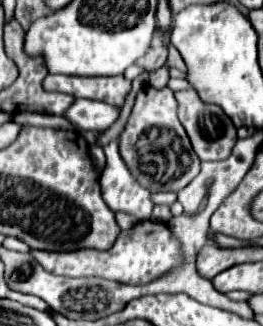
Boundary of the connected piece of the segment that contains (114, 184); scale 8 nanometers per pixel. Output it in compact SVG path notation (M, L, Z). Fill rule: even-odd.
M117 141L105 147L105 157L107 161L101 173L101 195L107 207L115 213L117 211L129 213L139 221L149 219L153 211L151 193L147 189L141 189L141 185L137 185L135 177L121 161L121 155L117 153Z

